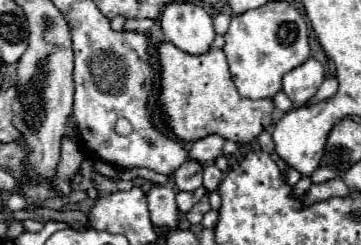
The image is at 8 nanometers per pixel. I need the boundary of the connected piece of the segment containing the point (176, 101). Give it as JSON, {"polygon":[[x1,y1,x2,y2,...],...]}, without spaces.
{"polygon":[[173,44,159,46,161,60,161,94,159,102,171,130,183,142,195,142,209,134,223,136,237,144,253,144,263,130,273,124,273,100,249,100,239,94,223,50,211,48,207,54,187,54]]}

